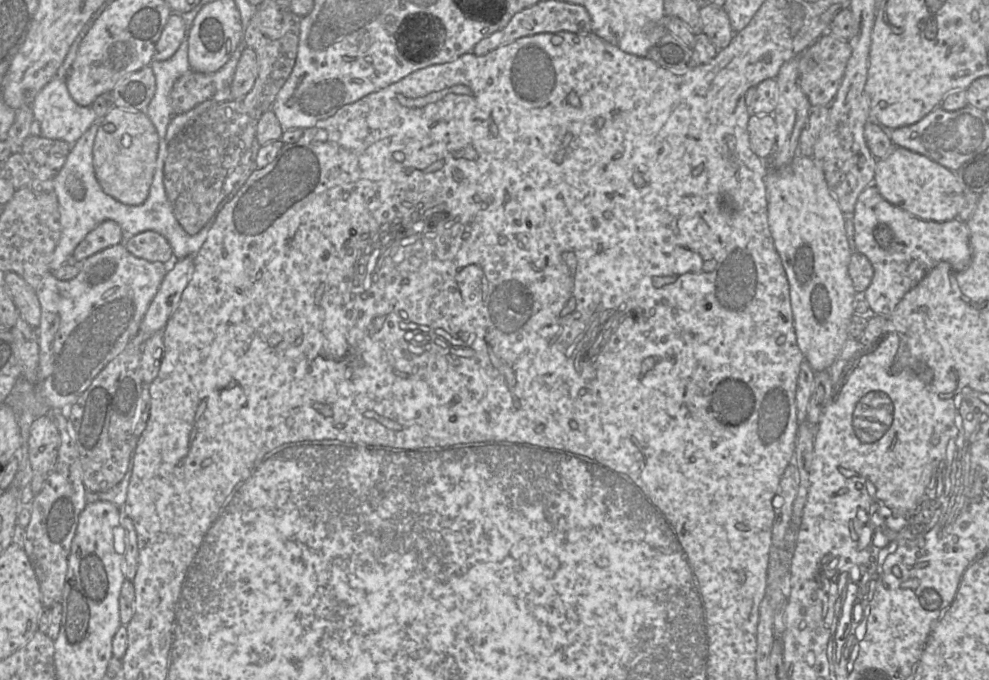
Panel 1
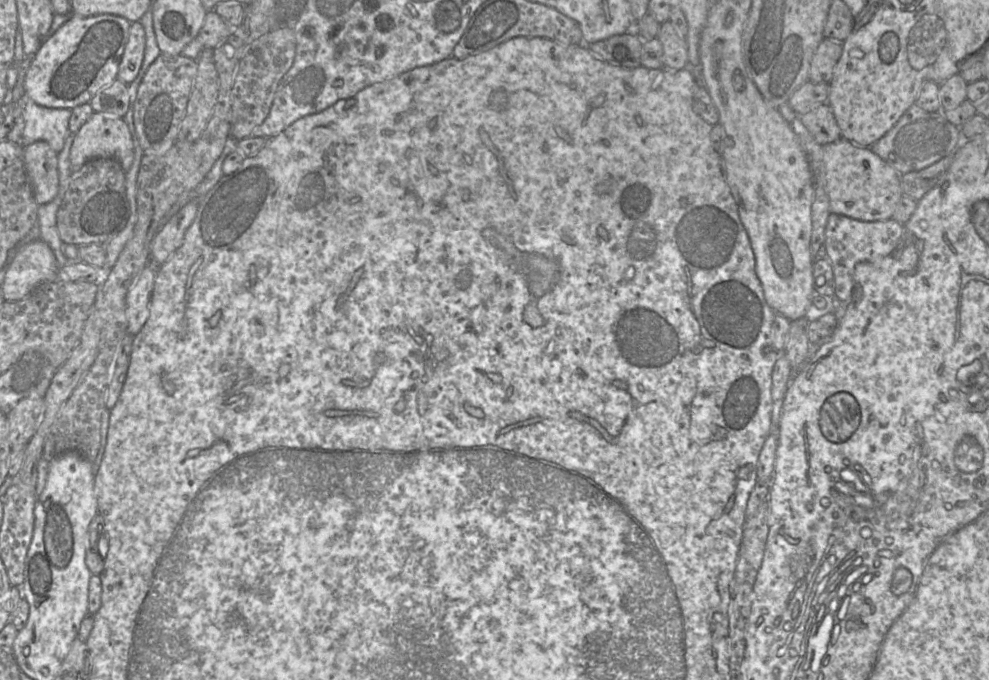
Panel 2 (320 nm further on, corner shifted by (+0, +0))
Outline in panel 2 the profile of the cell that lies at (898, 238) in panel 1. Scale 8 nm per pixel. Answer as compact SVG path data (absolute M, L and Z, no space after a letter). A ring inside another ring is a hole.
M831 213L825 230L826 258L834 273L834 292L842 301L851 301L854 289L855 266L864 261L876 261L888 256L899 244L904 226L894 219L864 221Z

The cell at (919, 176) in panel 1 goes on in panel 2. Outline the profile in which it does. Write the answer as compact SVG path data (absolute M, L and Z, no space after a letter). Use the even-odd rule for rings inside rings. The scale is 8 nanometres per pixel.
M846 139L823 145L824 186L831 213L864 221L891 219L902 197L900 173L869 147L858 146Z

